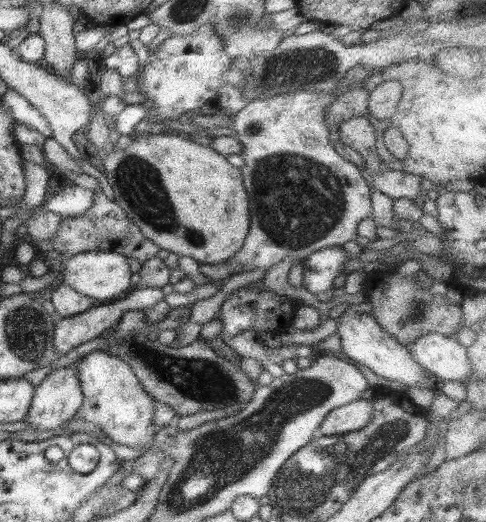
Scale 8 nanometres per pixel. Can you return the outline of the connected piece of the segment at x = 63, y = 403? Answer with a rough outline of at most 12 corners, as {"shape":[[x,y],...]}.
{"shape":[[76,362],[34,387],[23,421],[36,431],[60,426],[83,395]]}

